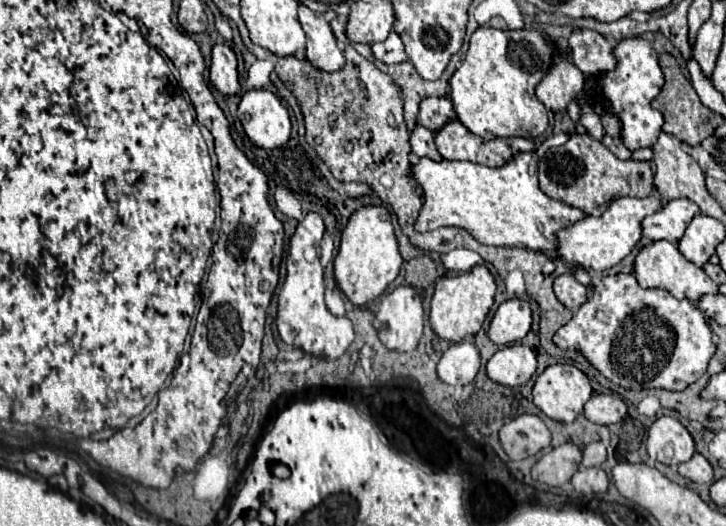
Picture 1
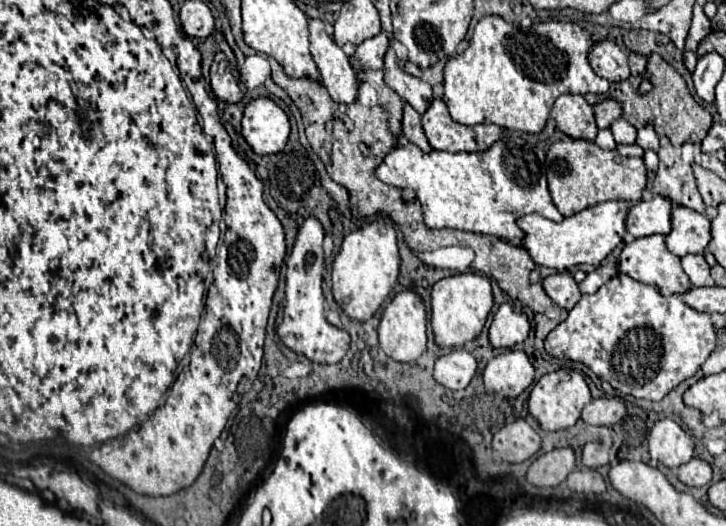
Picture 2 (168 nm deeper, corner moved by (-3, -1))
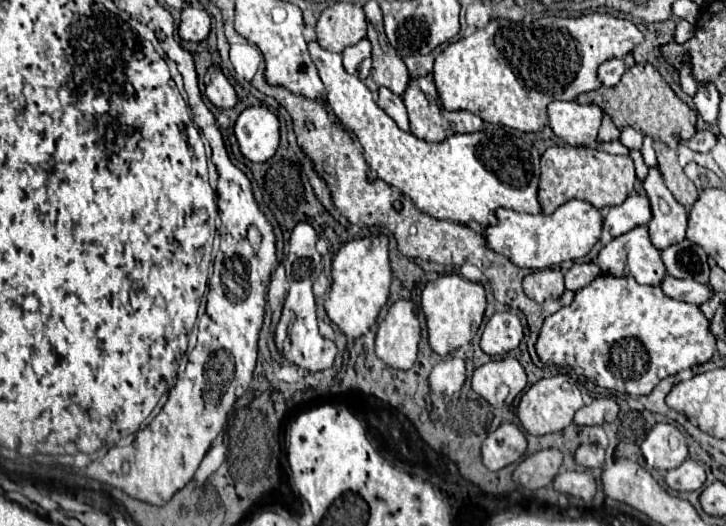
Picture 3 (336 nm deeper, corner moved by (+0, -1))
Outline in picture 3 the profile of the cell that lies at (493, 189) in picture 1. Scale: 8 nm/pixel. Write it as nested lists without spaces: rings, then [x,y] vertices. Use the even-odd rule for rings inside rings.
[[[309,41],[309,51],[313,57],[313,63],[319,69],[319,77],[327,89],[329,109],[333,111],[337,121],[341,125],[345,125],[345,129],[349,129],[357,137],[357,141],[363,147],[367,165],[387,185],[393,185],[401,193],[409,195],[419,211],[423,211],[429,217],[441,219],[441,221],[453,221],[453,223],[463,223],[463,225],[477,221],[481,227],[495,225],[495,221],[497,221],[495,211],[499,207],[513,209],[513,211],[525,211],[525,213],[533,213],[533,215],[543,213],[543,209],[539,205],[539,197],[537,197],[537,193],[539,193],[539,151],[533,147],[533,141],[529,135],[515,131],[515,129],[505,131],[501,125],[485,123],[483,129],[479,129],[477,133],[451,135],[443,143],[427,143],[423,139],[417,139],[411,133],[401,131],[395,125],[395,121],[383,109],[377,107],[367,85],[359,77],[345,71],[345,67],[341,63],[341,53],[327,51],[317,41]]]

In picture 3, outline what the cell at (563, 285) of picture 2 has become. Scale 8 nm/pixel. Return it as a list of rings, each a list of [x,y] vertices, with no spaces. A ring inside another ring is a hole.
[[[543,269],[537,273],[529,273],[523,279],[525,295],[537,303],[545,303],[547,299],[561,299],[565,293],[563,273],[559,269]]]

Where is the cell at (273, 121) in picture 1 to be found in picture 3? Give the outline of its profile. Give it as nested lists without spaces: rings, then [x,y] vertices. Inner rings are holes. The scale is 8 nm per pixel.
[[[263,105],[247,107],[235,121],[235,137],[243,157],[253,163],[263,163],[279,147],[279,119]]]

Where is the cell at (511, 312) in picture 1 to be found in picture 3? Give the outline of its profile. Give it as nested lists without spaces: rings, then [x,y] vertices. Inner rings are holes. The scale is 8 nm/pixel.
[[[495,313],[485,325],[481,349],[487,355],[505,355],[513,351],[523,339],[523,325],[515,313]]]

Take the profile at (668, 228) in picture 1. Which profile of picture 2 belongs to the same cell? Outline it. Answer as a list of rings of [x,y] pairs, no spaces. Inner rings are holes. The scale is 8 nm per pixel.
[[[654,195],[648,201],[638,201],[630,207],[626,217],[626,231],[632,237],[646,237],[646,235],[666,235],[670,233],[670,209],[672,201],[660,195]]]

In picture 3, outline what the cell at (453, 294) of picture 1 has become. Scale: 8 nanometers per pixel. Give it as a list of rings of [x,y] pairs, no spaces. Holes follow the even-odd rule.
[[[441,275],[439,279],[429,281],[425,285],[421,295],[421,305],[427,319],[429,345],[435,353],[445,357],[451,351],[459,349],[461,345],[467,345],[475,337],[483,321],[487,303],[485,303],[485,289],[481,283],[463,279],[461,275]]]

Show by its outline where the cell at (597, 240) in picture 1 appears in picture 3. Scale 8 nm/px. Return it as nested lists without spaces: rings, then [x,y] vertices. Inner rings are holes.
[[[567,201],[553,215],[529,215],[511,209],[497,209],[497,225],[485,229],[487,245],[509,257],[517,267],[547,269],[563,261],[585,257],[597,243],[603,231],[603,211],[587,201]]]

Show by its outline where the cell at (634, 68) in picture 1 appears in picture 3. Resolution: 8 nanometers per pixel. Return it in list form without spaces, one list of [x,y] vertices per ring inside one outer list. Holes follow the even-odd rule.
[[[645,135],[645,139],[643,139],[641,153],[643,153],[643,159],[645,159],[647,167],[653,167],[653,165],[657,165],[657,157],[655,157],[655,149],[653,149],[653,139],[651,139],[649,135]]]

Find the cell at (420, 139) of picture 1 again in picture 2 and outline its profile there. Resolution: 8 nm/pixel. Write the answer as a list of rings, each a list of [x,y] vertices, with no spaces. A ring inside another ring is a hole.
[[[404,103],[404,111],[402,111],[402,133],[406,135],[408,141],[418,145],[422,151],[428,153],[432,149],[426,141],[426,135],[424,135],[422,123],[420,123],[420,115],[408,103]]]

